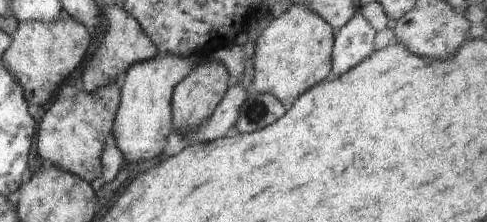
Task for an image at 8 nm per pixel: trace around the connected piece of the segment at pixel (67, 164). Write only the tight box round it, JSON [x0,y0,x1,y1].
[36,81,121,184]

